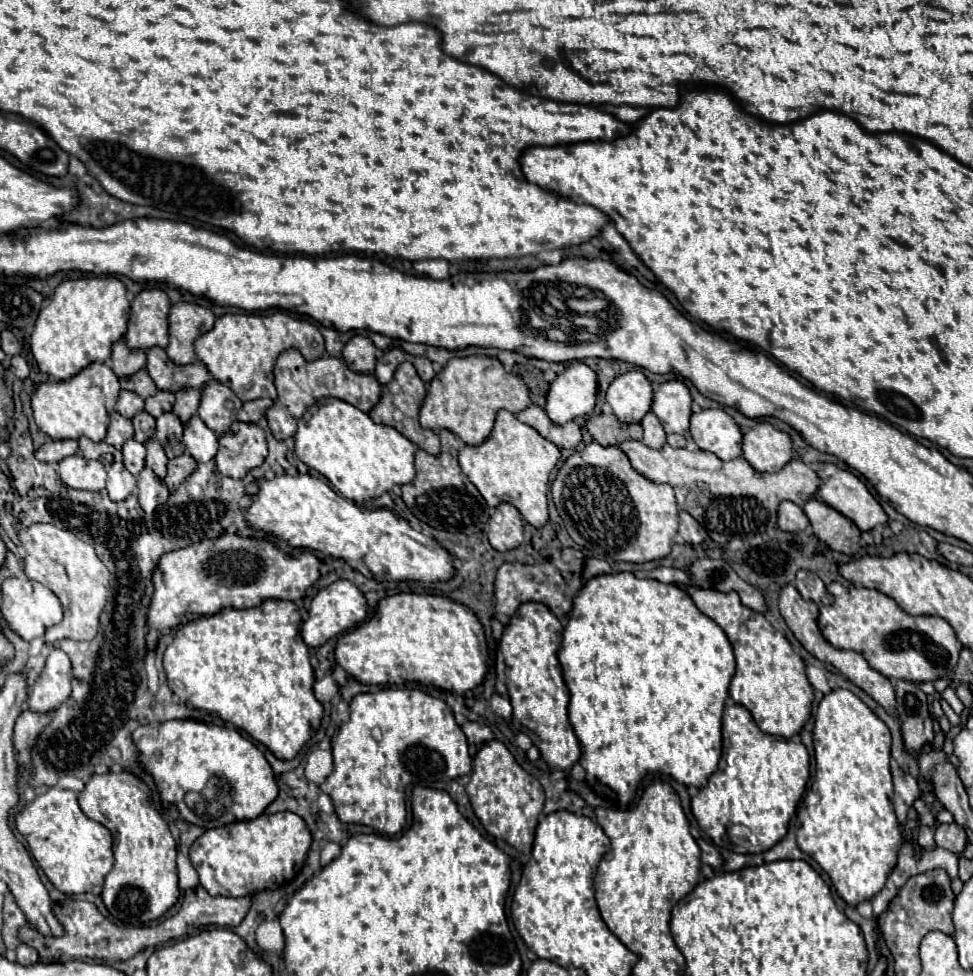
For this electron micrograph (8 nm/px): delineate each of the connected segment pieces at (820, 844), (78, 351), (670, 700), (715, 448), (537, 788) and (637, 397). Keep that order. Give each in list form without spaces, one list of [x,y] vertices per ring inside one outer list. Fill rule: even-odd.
[[[835,689],[823,697],[815,715],[815,779],[811,791],[797,811],[797,845],[811,855],[829,875],[837,895],[851,907],[873,899],[885,885],[889,873],[897,865],[897,853],[902,844],[899,823],[893,811],[893,779],[889,771],[891,735],[887,725],[851,691]]]
[[[113,275],[63,281],[51,301],[39,311],[29,339],[39,371],[55,381],[67,381],[91,363],[105,363],[111,357],[113,343],[121,341],[127,329],[125,315],[131,303],[125,295],[123,283]]]
[[[619,573],[619,575],[599,575],[587,581],[587,585],[577,593],[573,611],[569,613],[569,621],[563,633],[563,643],[557,653],[559,663],[563,667],[563,679],[569,687],[571,699],[569,699],[569,721],[573,725],[573,731],[581,743],[581,767],[585,769],[587,777],[585,781],[595,789],[603,791],[603,787],[611,789],[615,793],[617,805],[625,807],[633,801],[637,787],[643,777],[649,773],[659,773],[675,779],[677,783],[685,787],[697,787],[701,789],[707,785],[707,779],[711,773],[715,773],[719,759],[721,759],[721,715],[725,707],[725,699],[729,695],[729,683],[735,675],[735,655],[731,649],[731,643],[727,641],[727,635],[711,621],[709,617],[703,617],[699,609],[695,609],[695,603],[687,595],[685,589],[679,585],[665,585],[653,579],[637,579],[631,573]]]
[[[703,409],[691,415],[691,437],[701,451],[715,453],[723,461],[741,455],[743,433],[731,415],[721,409]]]
[[[493,739],[487,745],[479,747],[479,751],[473,757],[473,771],[469,775],[469,783],[465,789],[471,807],[473,811],[477,809],[475,815],[485,827],[485,831],[495,839],[507,841],[519,853],[531,855],[535,827],[537,827],[539,813],[543,811],[545,793],[541,783],[517,765],[513,755],[501,741]]]
[[[633,369],[619,375],[607,389],[605,401],[621,423],[639,423],[651,409],[653,389],[647,377]]]

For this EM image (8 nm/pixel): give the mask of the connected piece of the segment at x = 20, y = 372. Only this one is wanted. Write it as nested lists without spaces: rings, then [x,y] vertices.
[[[15,355],[11,359],[11,371],[19,379],[25,379],[29,376],[29,364],[22,355]]]

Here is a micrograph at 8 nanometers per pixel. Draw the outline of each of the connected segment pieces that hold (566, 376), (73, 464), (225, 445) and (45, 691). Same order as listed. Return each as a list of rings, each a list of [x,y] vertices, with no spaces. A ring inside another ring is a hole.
[[[571,363],[551,383],[545,413],[555,425],[589,415],[597,401],[597,375],[585,363]]]
[[[77,453],[59,463],[59,477],[69,489],[101,491],[105,489],[107,473],[99,461],[89,461]]]
[[[233,421],[231,431],[219,439],[215,465],[221,475],[243,479],[251,469],[263,465],[267,457],[265,433],[259,425]]]
[[[55,647],[45,663],[43,673],[29,693],[29,709],[47,713],[57,709],[71,695],[71,659],[65,651]]]

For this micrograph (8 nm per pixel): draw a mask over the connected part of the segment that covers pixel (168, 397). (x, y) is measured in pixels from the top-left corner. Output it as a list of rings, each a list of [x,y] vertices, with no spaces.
[[[159,391],[157,395],[145,399],[145,411],[157,419],[159,415],[171,411],[173,409],[173,403],[175,403],[175,395],[173,393]]]

